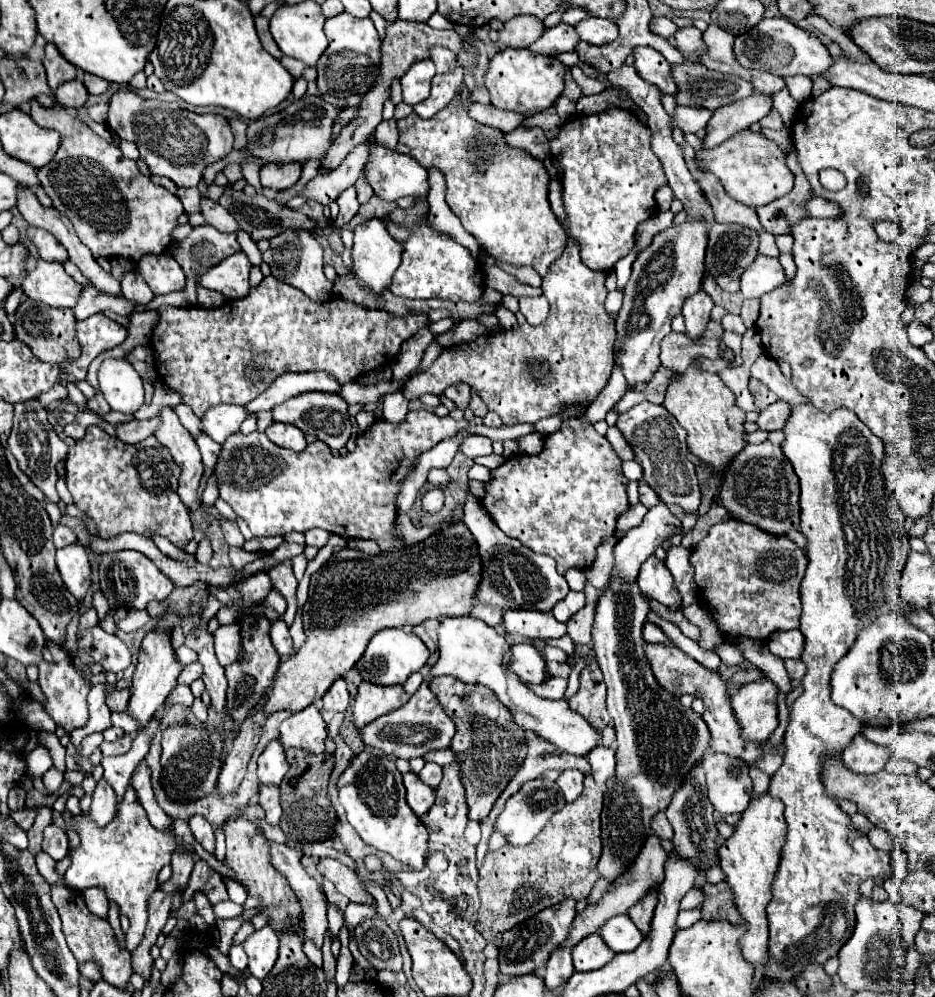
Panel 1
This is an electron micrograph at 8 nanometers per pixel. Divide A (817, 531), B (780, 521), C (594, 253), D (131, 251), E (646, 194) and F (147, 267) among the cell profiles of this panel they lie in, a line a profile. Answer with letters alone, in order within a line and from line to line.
A
B
C E
D
F

